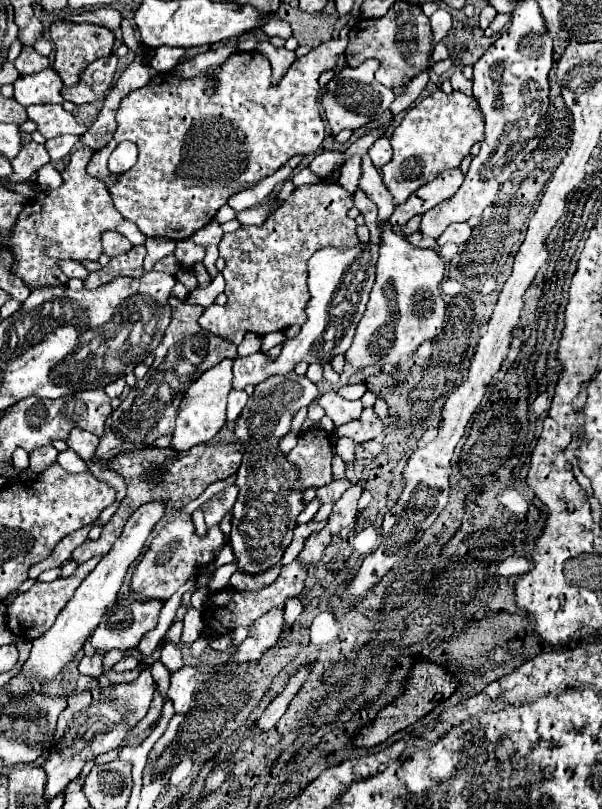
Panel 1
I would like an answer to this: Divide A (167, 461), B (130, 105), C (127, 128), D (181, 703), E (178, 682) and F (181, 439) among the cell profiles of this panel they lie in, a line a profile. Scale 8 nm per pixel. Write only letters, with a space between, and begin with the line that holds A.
A
B C
D E
F

